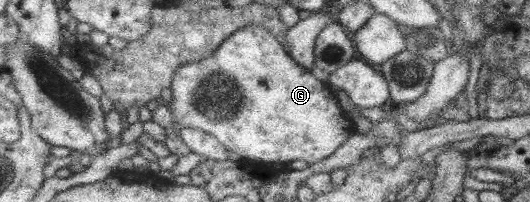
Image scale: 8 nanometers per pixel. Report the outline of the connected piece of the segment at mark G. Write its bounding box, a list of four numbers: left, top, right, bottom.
[169,25,355,167]

